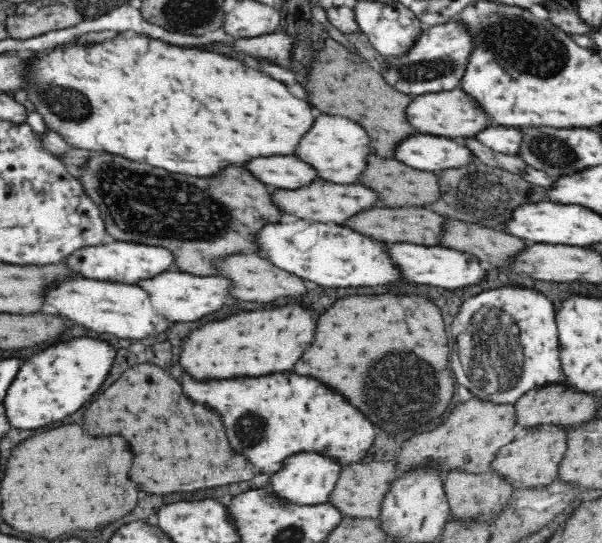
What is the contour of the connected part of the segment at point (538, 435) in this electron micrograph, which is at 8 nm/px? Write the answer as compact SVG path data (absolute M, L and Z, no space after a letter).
M539 426L531 428L523 438L513 439L499 448L490 462L491 471L511 485L513 490L541 488L557 478L559 460L565 456L566 431L558 426Z

